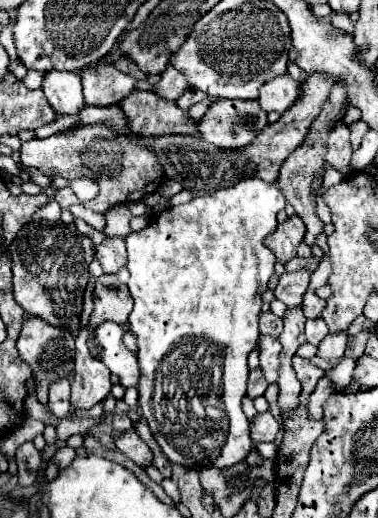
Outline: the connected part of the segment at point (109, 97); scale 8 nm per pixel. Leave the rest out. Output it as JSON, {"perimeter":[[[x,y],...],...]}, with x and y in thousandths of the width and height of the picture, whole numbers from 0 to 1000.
{"perimeter":[[[262,125],[214,145],[220,183],[230,203],[288,207],[331,191],[357,176],[362,153],[331,137],[315,137],[304,125]]]}

